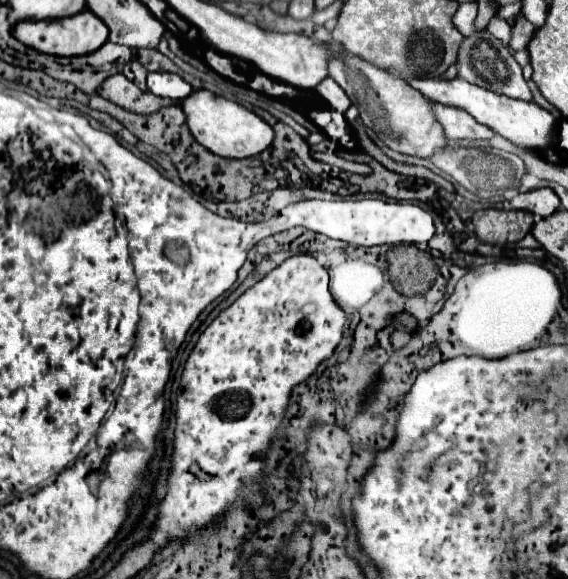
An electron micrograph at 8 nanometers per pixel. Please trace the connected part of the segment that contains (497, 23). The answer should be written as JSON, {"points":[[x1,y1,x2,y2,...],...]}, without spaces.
{"points":[[494,16,494,18,490,20,488,32,490,32,492,36,496,36,496,38,498,38,500,42,504,42,504,44,508,44,510,38,512,38,512,28,510,28,510,24,508,24,506,20,498,18,498,16]]}

